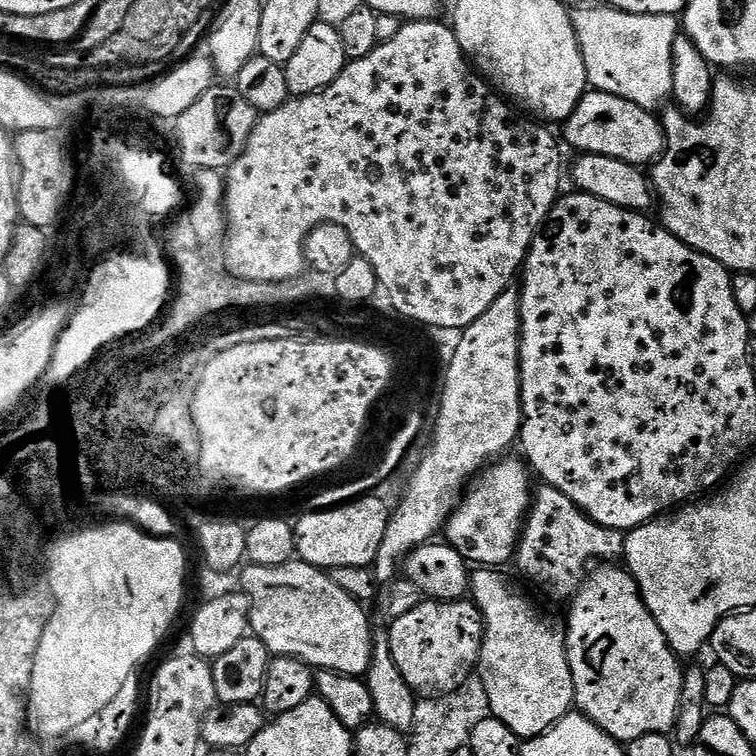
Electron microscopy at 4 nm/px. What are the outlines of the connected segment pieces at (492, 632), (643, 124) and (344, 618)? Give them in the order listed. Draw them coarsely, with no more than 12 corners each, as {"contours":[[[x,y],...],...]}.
{"contours":[[[496,568],[474,574],[476,674],[521,740],[567,716],[567,633]],[[589,90],[563,121],[580,154],[648,166],[664,152],[649,109]],[[299,558],[247,567],[273,657],[363,677],[365,605]]]}

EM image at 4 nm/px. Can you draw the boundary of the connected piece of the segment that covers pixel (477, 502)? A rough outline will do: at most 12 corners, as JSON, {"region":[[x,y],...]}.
{"region":[[523,459],[469,483],[442,529],[469,565],[515,557],[534,495]]}

